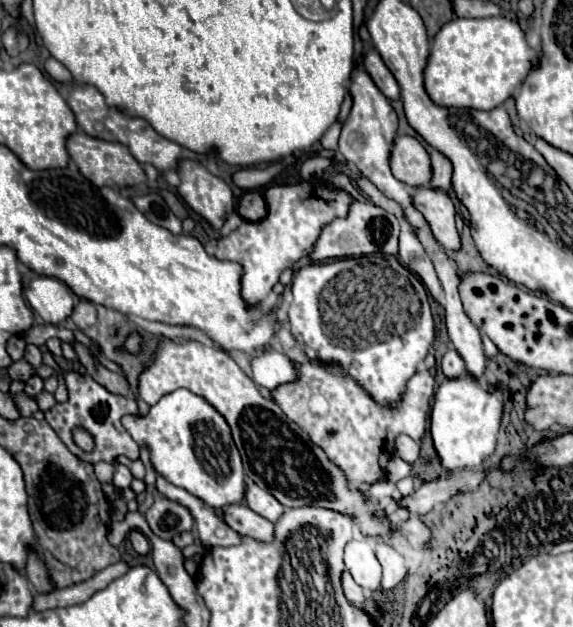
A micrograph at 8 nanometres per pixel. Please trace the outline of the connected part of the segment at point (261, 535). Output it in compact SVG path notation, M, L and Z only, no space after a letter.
M229 505L223 515L225 525L229 525L239 535L253 537L257 541L271 541L273 539L273 523L251 511L247 505Z

